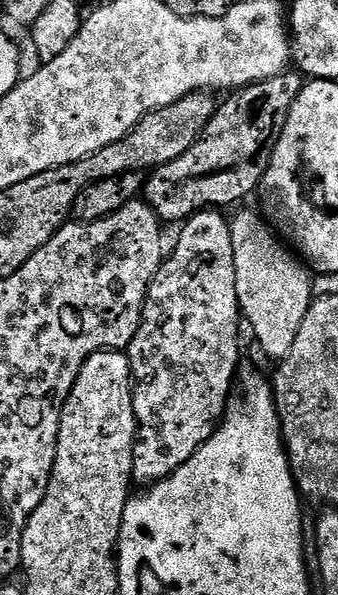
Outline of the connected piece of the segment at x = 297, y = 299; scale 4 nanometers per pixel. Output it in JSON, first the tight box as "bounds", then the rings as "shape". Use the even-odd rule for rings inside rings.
{"bounds":[229,209,315,358],"shape":[[[245,209],[235,214],[229,221],[229,230],[231,251],[235,255],[235,287],[244,324],[247,329],[249,324],[258,347],[267,356],[283,358],[287,351],[291,351],[291,343],[295,343],[299,326],[315,300],[314,278],[310,270],[282,244],[260,212],[252,213]]]}

